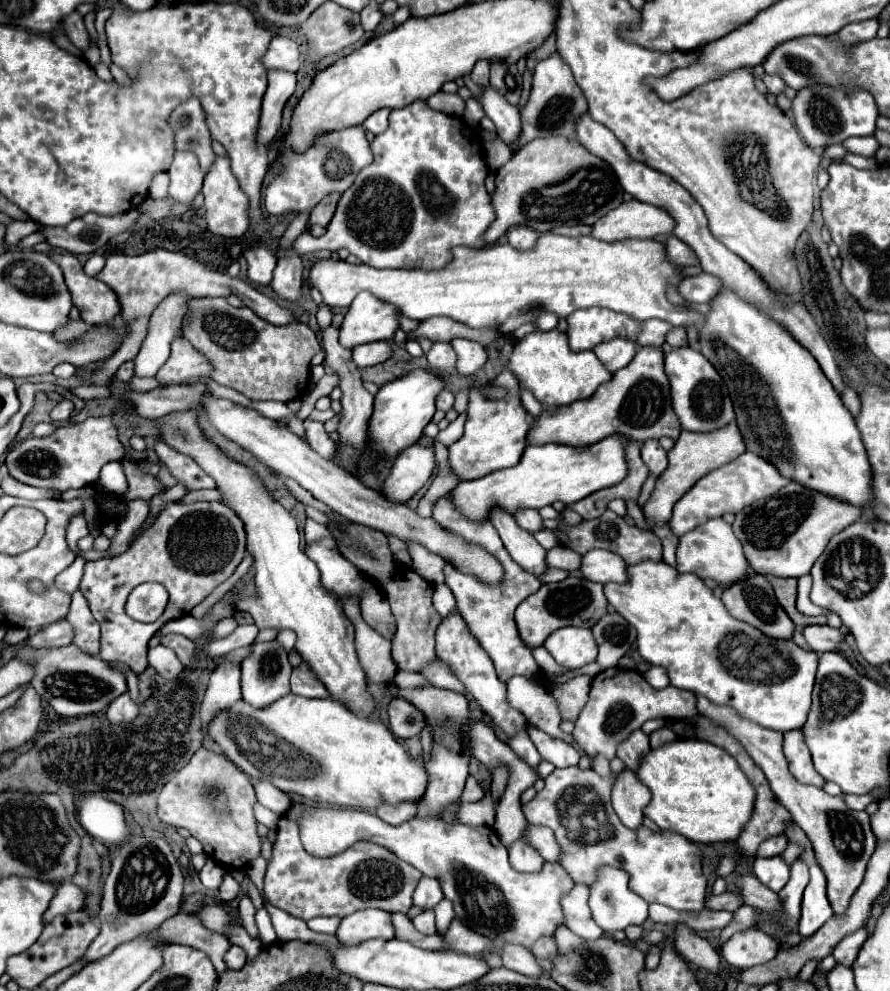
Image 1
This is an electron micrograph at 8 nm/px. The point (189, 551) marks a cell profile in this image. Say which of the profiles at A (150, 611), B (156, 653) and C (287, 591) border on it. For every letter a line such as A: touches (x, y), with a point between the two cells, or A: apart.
A: touches (162, 611)
B: touches (147, 658)
C: touches (238, 518)

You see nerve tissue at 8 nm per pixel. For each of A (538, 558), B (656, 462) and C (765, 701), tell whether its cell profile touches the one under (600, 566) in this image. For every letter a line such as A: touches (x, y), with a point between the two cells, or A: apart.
A: apart
B: apart
C: touches (619, 582)

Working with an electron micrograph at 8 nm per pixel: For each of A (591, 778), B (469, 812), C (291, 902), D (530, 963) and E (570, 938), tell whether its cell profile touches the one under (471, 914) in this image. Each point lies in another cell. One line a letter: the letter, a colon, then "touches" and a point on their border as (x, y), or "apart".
A: touches (567, 872)
B: touches (473, 825)
C: touches (350, 847)
D: touches (517, 944)
E: touches (558, 928)

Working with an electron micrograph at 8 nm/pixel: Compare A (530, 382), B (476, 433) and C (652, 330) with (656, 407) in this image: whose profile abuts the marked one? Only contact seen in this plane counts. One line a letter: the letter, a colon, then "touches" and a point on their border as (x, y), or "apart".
A: touches (580, 399)
B: touches (527, 432)
C: touches (649, 346)

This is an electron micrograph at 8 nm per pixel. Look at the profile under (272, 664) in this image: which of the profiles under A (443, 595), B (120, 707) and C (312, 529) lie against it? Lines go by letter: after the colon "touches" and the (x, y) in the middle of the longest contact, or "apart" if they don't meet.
A: apart
B: apart
C: apart

